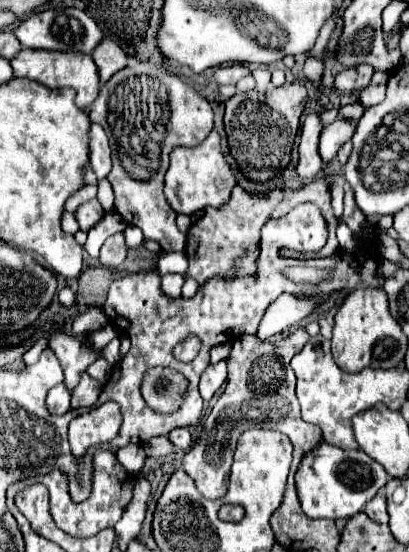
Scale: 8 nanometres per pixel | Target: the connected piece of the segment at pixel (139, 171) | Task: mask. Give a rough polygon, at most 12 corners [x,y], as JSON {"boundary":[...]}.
{"boundary":[[124,67],[90,107],[112,147],[114,209],[182,251],[164,197],[174,147],[212,131],[178,75]]}

